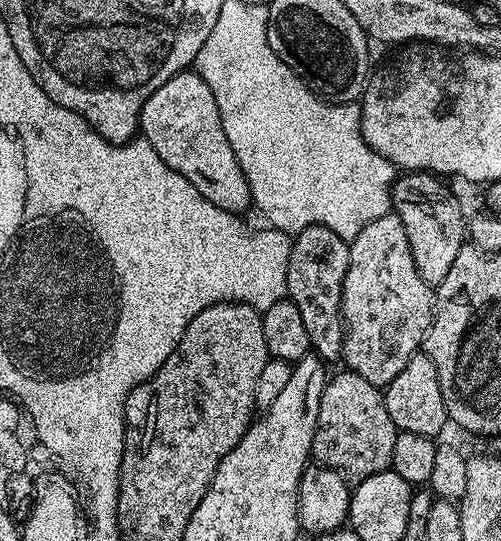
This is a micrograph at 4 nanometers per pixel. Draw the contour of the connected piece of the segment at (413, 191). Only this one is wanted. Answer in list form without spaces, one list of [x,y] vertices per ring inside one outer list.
[[[426,171],[403,173],[391,187],[391,206],[401,217],[409,237],[409,249],[417,265],[417,273],[426,283],[445,281],[457,253],[465,245],[465,214],[459,199],[446,187],[442,178]]]

